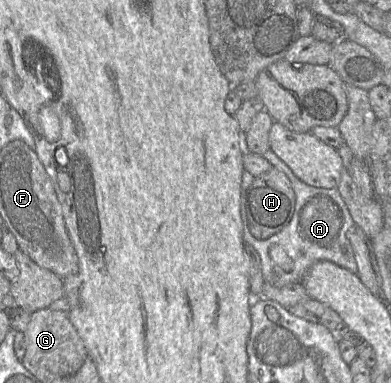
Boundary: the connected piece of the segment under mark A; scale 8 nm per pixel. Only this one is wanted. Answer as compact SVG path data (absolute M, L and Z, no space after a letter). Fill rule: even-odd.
M270 149L264 153L264 158L274 167L286 174L295 193L295 208L288 225L268 239L259 240L250 233L246 216L246 192L254 180L249 172L244 170L241 182L240 216L243 225L243 240L252 246L260 256L262 276L265 283L282 287L290 283L301 283L308 269L317 261L330 261L357 274L357 263L354 257L347 232L356 226L350 212L337 188L325 189L310 186L298 179L289 167ZM273 245L280 245L293 262L290 271L284 271L270 257L269 250Z

